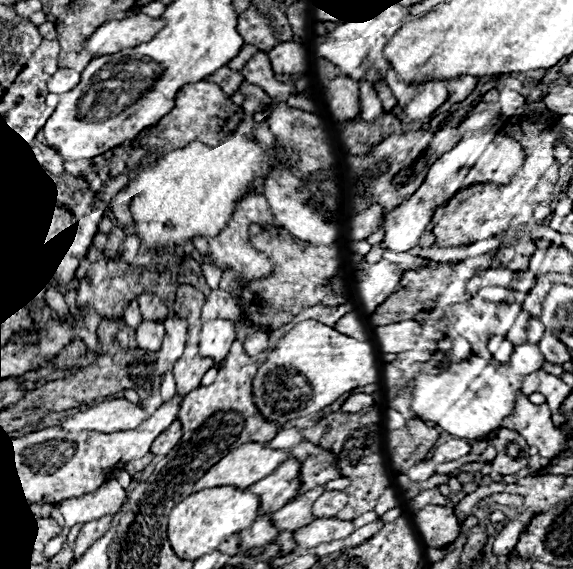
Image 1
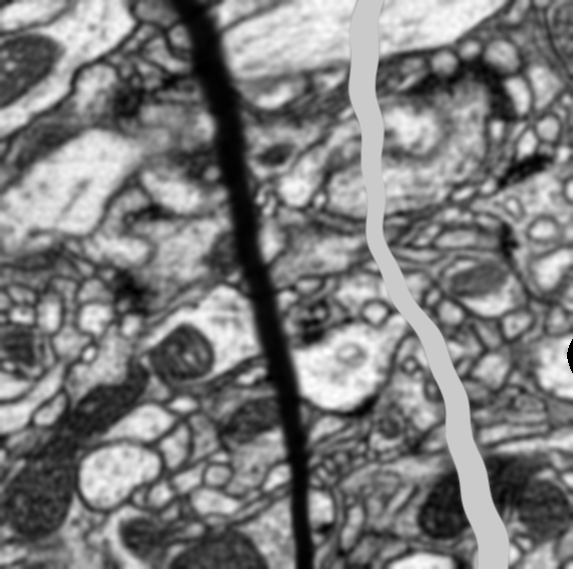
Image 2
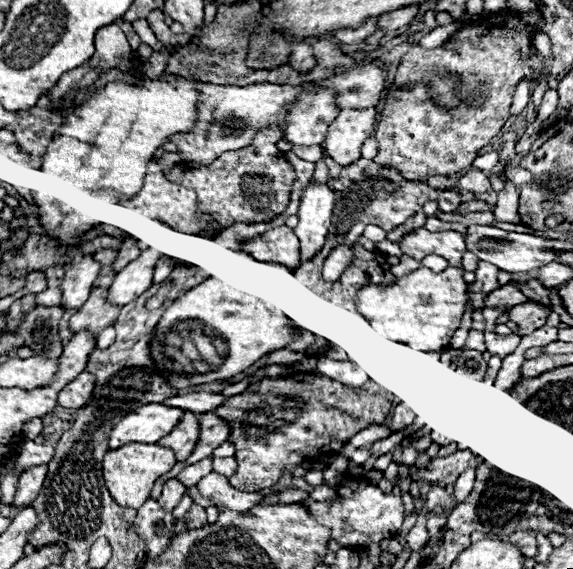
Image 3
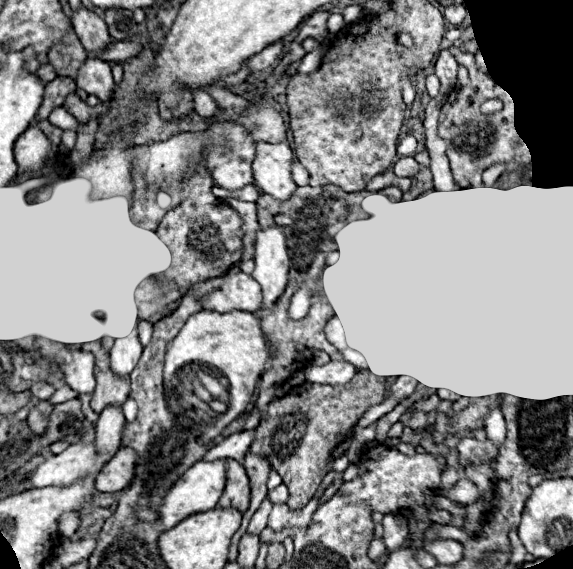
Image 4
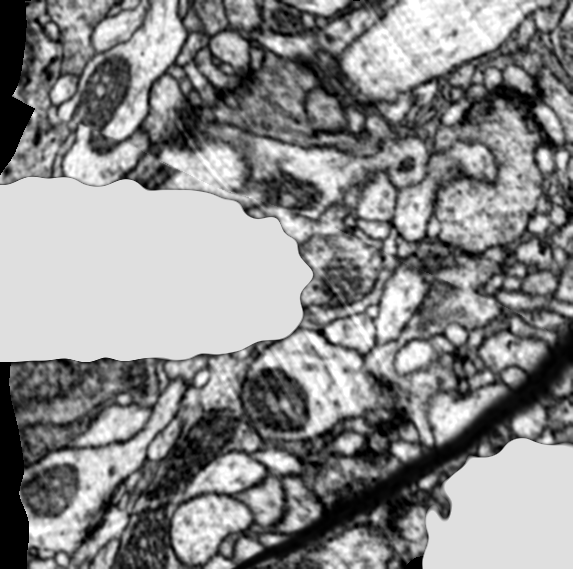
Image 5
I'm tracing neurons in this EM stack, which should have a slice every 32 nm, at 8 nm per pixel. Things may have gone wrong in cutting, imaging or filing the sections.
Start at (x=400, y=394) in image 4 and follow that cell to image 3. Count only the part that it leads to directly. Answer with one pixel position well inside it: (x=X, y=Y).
(x=405, y=414)

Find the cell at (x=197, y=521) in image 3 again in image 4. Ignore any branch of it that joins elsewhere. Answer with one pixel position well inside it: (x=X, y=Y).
(x=277, y=553)

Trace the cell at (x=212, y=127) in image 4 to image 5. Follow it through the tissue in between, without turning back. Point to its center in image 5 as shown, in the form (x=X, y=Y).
(x=378, y=203)

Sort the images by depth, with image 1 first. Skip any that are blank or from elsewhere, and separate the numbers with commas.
1, 2, 5, 3, 4

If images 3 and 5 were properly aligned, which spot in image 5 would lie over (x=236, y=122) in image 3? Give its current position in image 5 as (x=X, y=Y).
(x=300, y=190)

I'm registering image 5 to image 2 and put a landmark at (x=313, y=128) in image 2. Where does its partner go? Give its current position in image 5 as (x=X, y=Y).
(x=427, y=135)

